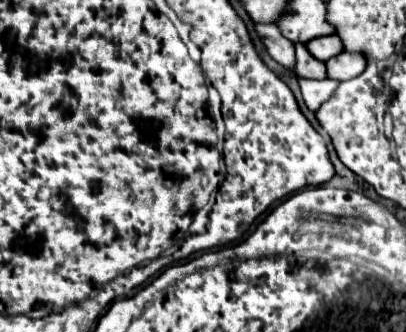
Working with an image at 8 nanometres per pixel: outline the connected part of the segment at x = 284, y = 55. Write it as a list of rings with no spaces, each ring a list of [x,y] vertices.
[[[256,25],[256,31],[260,33],[270,57],[292,71],[296,65],[294,43],[290,39],[286,39],[276,25]]]

